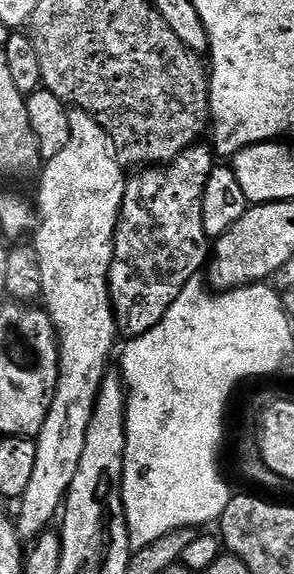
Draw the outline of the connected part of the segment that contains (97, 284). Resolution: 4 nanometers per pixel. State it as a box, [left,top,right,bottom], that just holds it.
[17,109,127,541]

